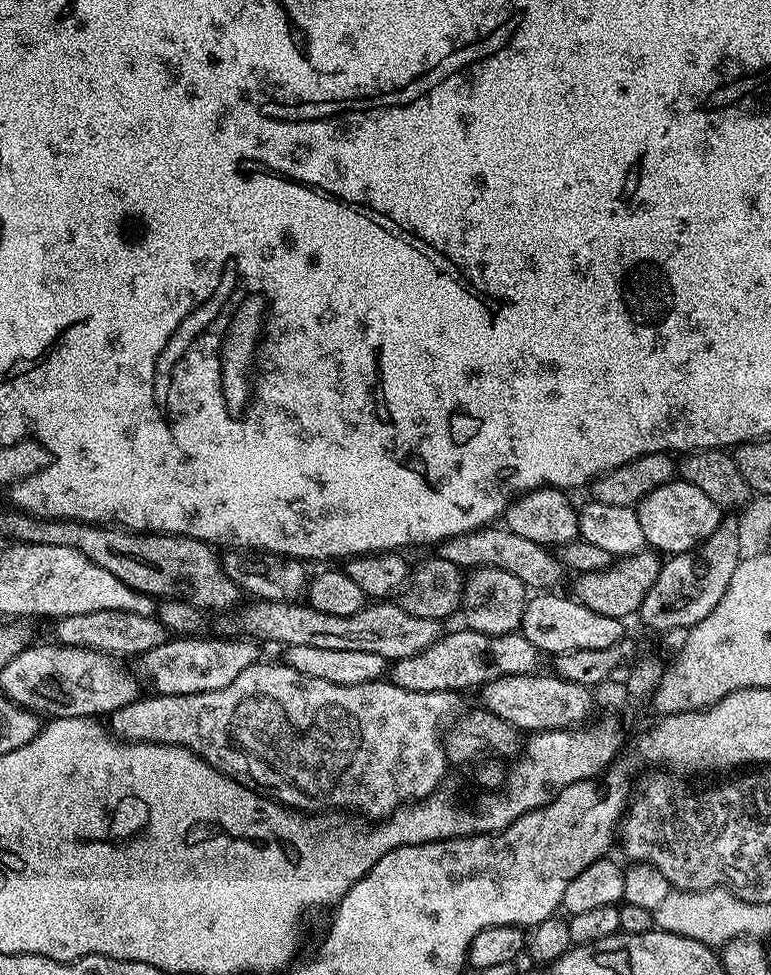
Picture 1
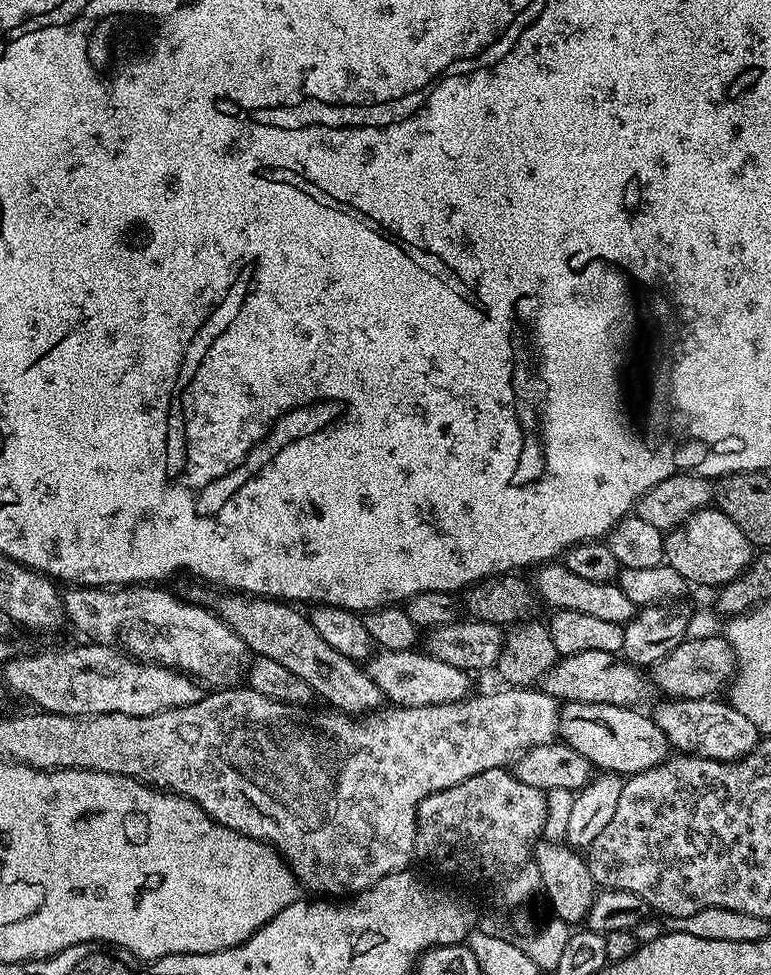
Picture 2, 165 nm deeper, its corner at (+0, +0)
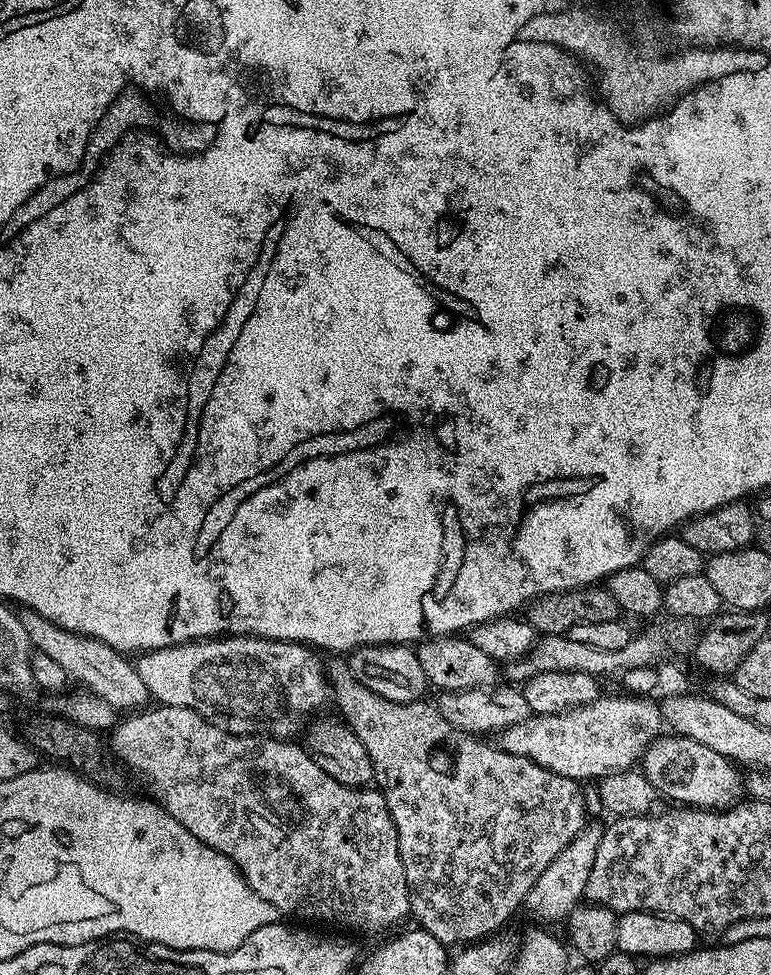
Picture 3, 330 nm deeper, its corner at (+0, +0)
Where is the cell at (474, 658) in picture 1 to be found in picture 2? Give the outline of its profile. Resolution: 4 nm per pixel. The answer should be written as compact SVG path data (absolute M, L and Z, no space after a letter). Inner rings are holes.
M582 650L582 654L560 656L556 665L544 675L542 691L558 702L569 704L613 704L636 708L644 706L654 693L654 685L637 665L629 664L617 653L606 650Z

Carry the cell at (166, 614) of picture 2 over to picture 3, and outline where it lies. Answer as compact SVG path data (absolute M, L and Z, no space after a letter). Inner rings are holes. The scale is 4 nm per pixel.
M222 636L206 640L192 640L189 644L176 644L173 648L161 648L159 652L140 654L135 657L134 665L138 678L142 678L142 683L146 686L149 697L151 697L157 705L166 708L189 708L190 710L194 710L199 716L218 718L219 723L223 725L227 731L240 738L247 737L244 735L249 732L249 734L252 735L249 737L252 738L271 738L288 742L296 738L296 735L298 735L300 731L301 735L301 733L305 731L306 725L313 719L311 716L314 715L324 703L329 703L330 681L326 675L325 665L323 663L320 665L319 658L321 659L321 657L306 644L285 642L282 640L259 640L256 636Z

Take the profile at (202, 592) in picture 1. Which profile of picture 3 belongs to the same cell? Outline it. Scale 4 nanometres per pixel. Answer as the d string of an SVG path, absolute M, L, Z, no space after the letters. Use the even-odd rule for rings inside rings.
M336 658L331 665L326 668L326 675L330 681L330 696L336 700L336 708L341 712L343 723L351 728L353 734L358 738L358 742L362 742L362 746L366 746L366 754L370 754L370 762L372 763L372 774L374 777L375 787L384 796L386 806L390 810L390 818L394 822L394 830L398 834L398 854L402 858L402 870L406 874L406 890L408 891L408 911L411 919L416 919L415 923L426 929L434 938L438 938L438 942L442 942L446 946L467 946L473 942L479 942L485 938L491 937L516 911L521 911L526 894L530 894L530 890L534 886L534 882L538 882L538 878L542 878L542 870L546 870L546 866L550 866L550 862L554 862L554 858L558 858L558 854L562 854L562 850L566 850L566 846L570 846L586 823L584 817L584 792L577 781L570 778L562 778L558 774L554 774L530 762L528 758L518 758L509 752L503 752L501 748L493 743L483 744L483 739L477 738L475 735L467 732L457 732L455 728L450 726L450 722L446 722L442 718L439 709L435 703L424 704L423 699L415 700L413 704L398 704L390 702L374 694L372 690L366 690L366 686L362 686L362 682L358 682L358 678L354 678L354 674L350 674L347 663L343 659Z

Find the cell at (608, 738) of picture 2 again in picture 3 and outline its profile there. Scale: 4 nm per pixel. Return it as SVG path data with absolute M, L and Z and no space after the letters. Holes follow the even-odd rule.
M664 734L657 738L644 752L642 771L663 799L665 796L668 800L677 800L680 806L727 810L740 804L746 792L737 765L718 754L718 750L710 750L710 746L702 746L685 736Z

